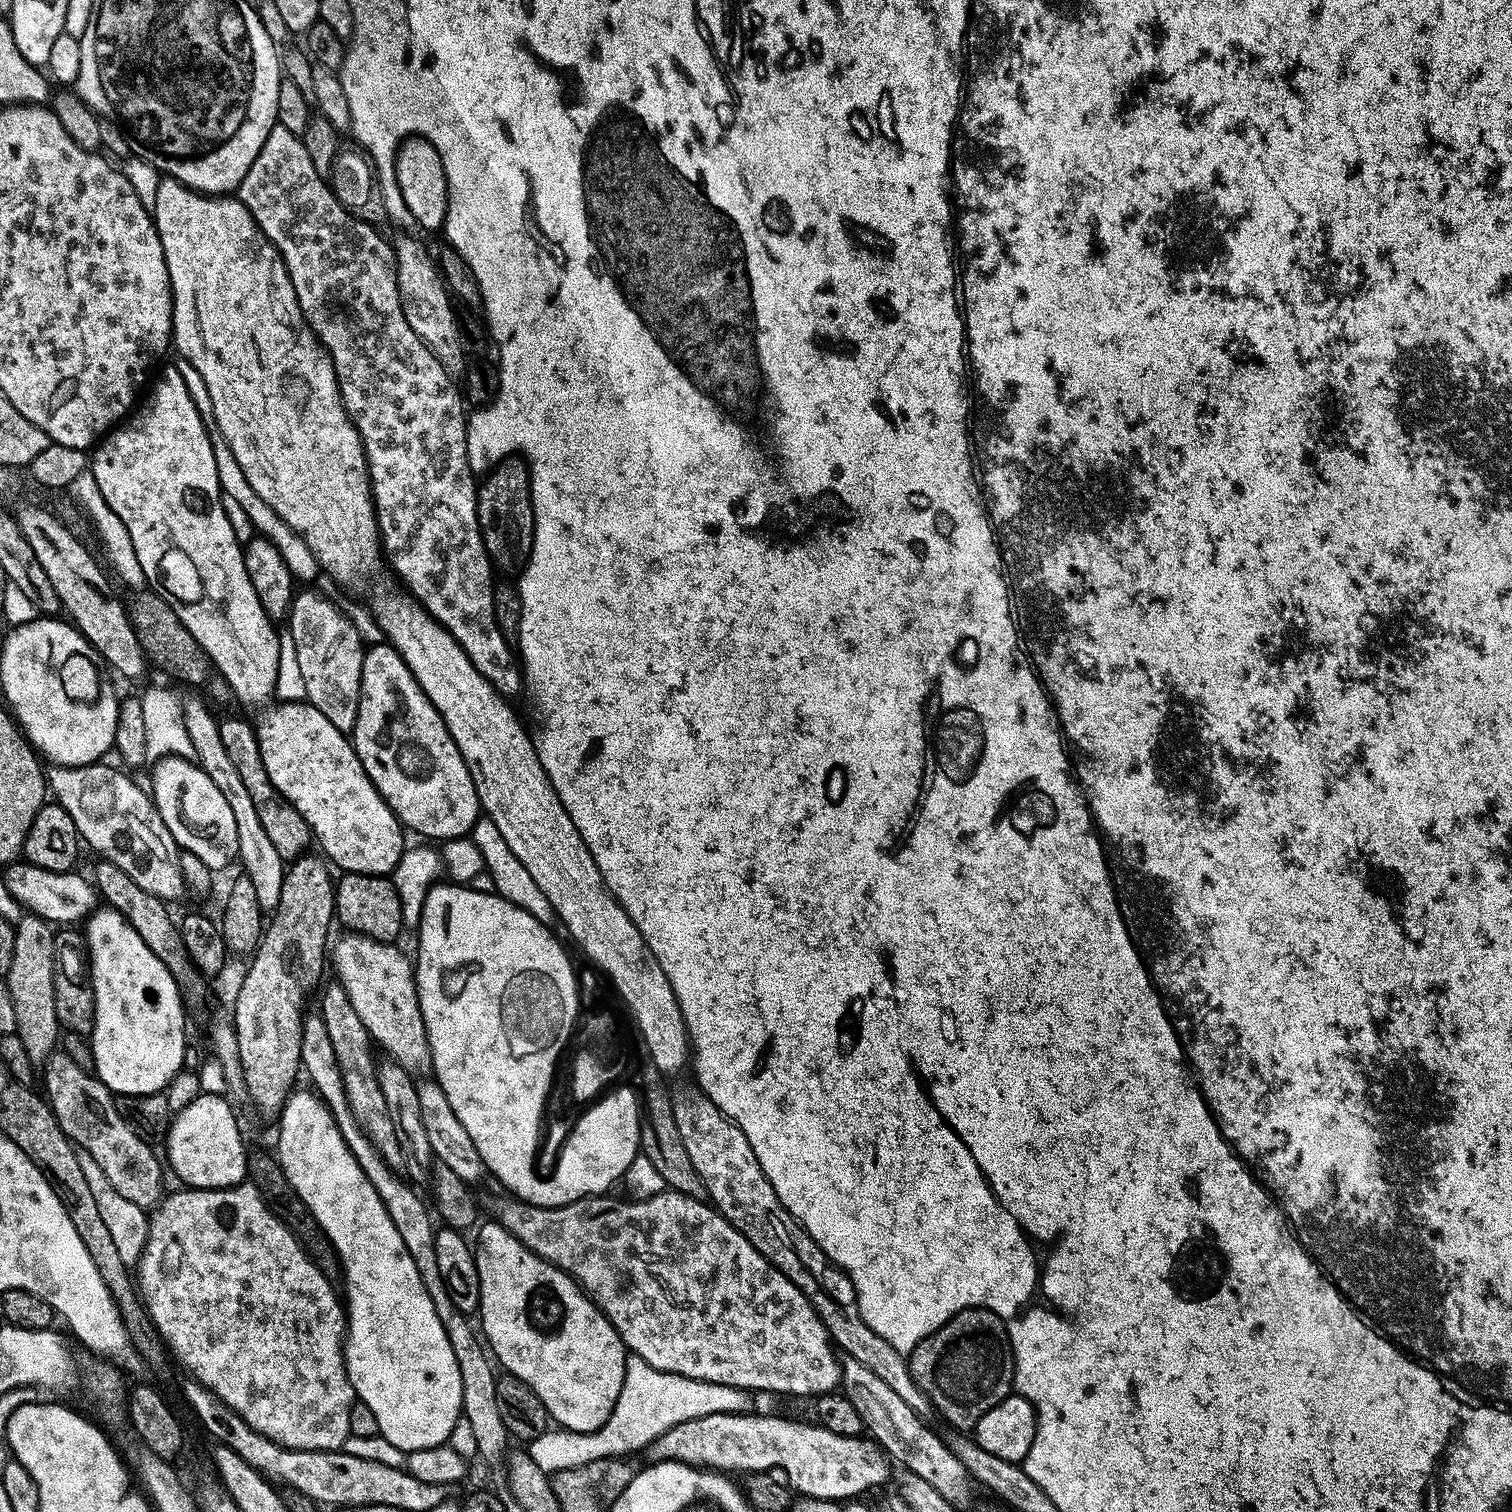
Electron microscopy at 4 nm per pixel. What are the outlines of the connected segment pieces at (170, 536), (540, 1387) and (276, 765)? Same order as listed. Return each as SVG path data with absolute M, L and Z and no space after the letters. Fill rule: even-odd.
M176 368L166 369L164 377L160 380L160 385L153 390L152 397L148 401L146 400L139 405L138 411L123 427L103 437L102 443L95 449L94 455L91 457L90 471L94 474L98 487L102 489L102 498L106 498L106 502L110 502L110 510L114 510L114 514L118 514L118 518L122 518L122 522L126 522L126 530L130 530L130 538L134 541L134 550L138 550L138 563L142 565L142 570L148 579L148 588L174 608L174 613L182 620L182 625L190 630L202 650L208 655L213 669L223 675L225 682L233 687L237 701L241 705L243 703L264 704L268 699L273 699L276 691L279 676L281 633L276 632L277 625L266 614L266 610L258 598L258 590L254 590L254 582L250 582L250 574L246 570L246 562L244 561L244 548L238 538L235 537L230 519L227 517L226 510L223 509L220 479L218 478L218 462L214 458L214 446L210 442L210 434L202 422L202 414L198 414L198 406L192 397L189 377L184 377Z
M498 1222L481 1227L480 1245L474 1248L480 1275L480 1311L478 1319L484 1323L482 1336L491 1355L507 1375L516 1376L546 1406L549 1417L561 1429L570 1432L596 1432L612 1417L618 1398L624 1389L628 1373L629 1351L604 1312L584 1293L583 1288L561 1268L547 1264L529 1248L522 1246Z
M284 702L278 707L281 708L266 713L264 721L258 724L262 762L266 762L266 774L270 774L270 782L274 782L274 786L298 810L298 814L306 818L312 827L313 837L324 847L323 855L336 868L340 867L341 873L391 877L398 862L404 857L406 832L398 817L393 814L392 807L380 797L374 782L366 774L356 753L355 743L340 732L338 726L326 718L326 714L307 702Z

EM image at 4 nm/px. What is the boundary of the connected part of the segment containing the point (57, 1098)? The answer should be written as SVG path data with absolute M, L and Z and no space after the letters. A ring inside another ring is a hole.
M62 1050L49 1057L44 1071L46 1098L68 1139L94 1158L122 1198L129 1199L147 1212L159 1207L166 1196L162 1166L154 1154L155 1149L137 1134L133 1125L121 1114L115 1095L99 1077L85 1072Z

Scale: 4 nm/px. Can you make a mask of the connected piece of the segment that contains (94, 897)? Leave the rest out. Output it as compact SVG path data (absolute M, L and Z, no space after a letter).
M17 862L3 873L2 879L8 884L10 894L25 911L31 915L42 917L54 926L76 926L78 922L87 921L100 904L99 891L95 885L78 875L78 872L63 872L54 874L53 871L42 870L29 863Z

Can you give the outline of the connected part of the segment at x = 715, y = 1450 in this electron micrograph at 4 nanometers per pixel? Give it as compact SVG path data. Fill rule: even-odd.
M714 1414L682 1422L682 1426L674 1426L657 1438L646 1455L657 1464L688 1464L721 1474L779 1474L793 1493L833 1502L855 1501L890 1476L889 1457L871 1438L842 1438L825 1428L810 1428L780 1416L752 1415Z

